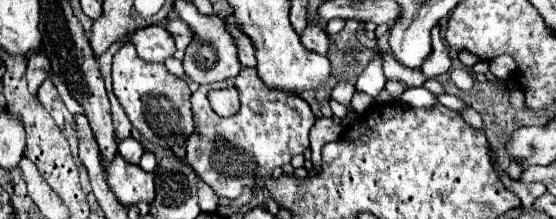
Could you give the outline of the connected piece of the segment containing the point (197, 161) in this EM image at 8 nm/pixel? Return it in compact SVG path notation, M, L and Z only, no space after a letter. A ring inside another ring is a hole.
M241 69L241 73L235 79L227 79L223 83L213 83L213 85L201 85L193 95L191 95L191 105L193 105L193 117L195 117L195 131L187 139L187 157L185 161L193 167L197 177L205 181L217 197L227 197L227 199L237 199L243 195L243 189L251 189L251 195L255 193L255 175L257 169L269 169L273 171L275 167L283 167L291 161L295 155L303 155L309 149L309 129L315 123L315 115L311 113L309 105L291 93L275 91L269 89L261 77L257 75L257 69ZM225 87L235 87L239 91L239 101L241 109L233 117L219 117L207 101L207 91L211 89L225 89Z

